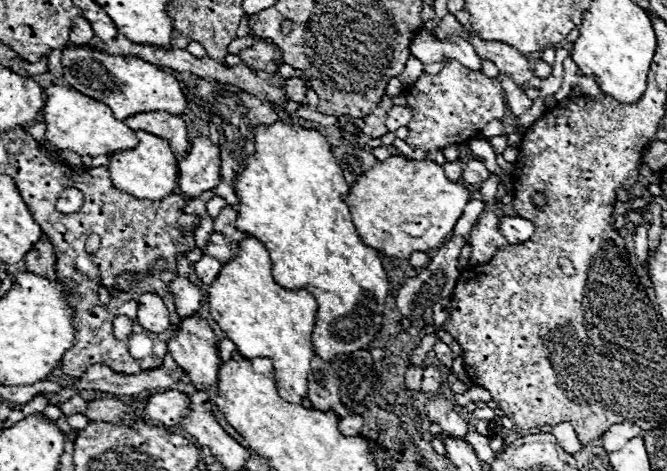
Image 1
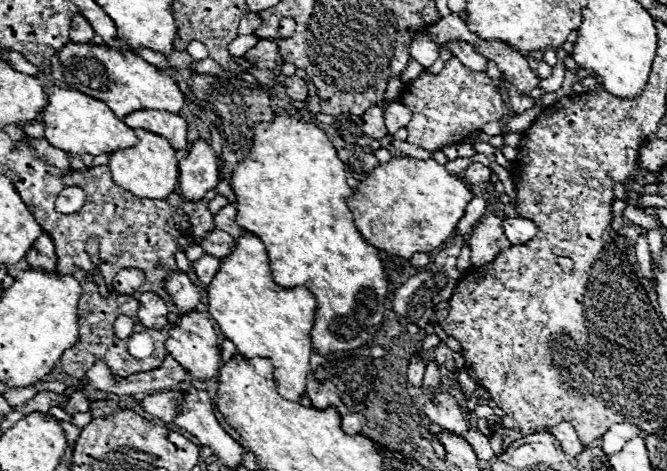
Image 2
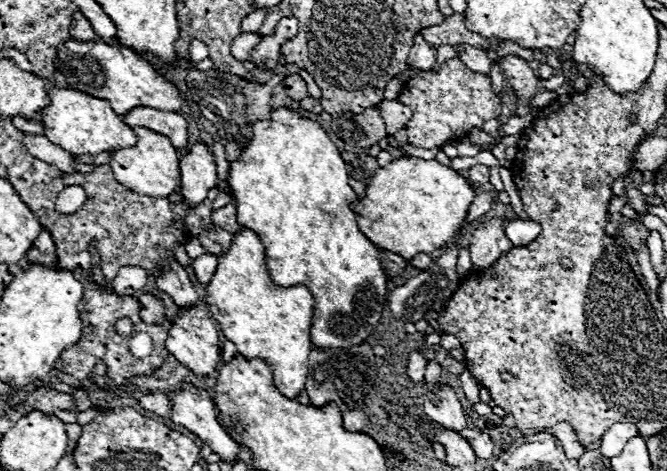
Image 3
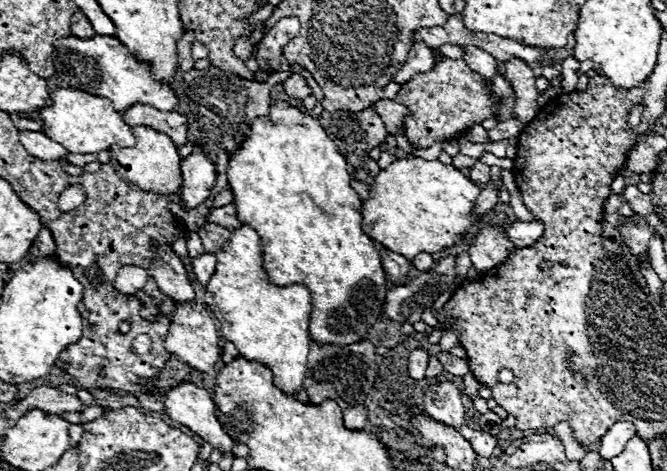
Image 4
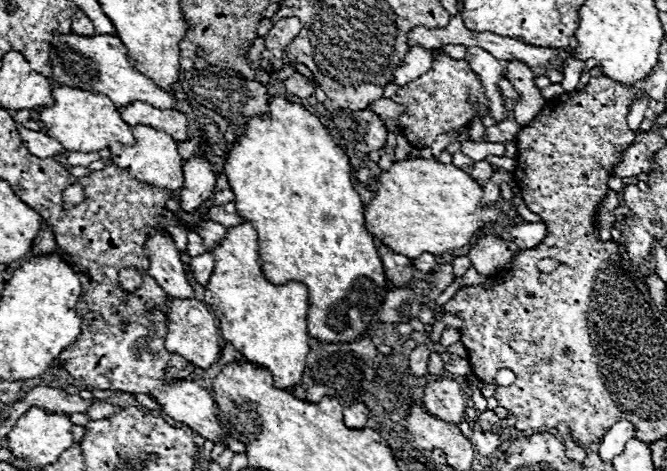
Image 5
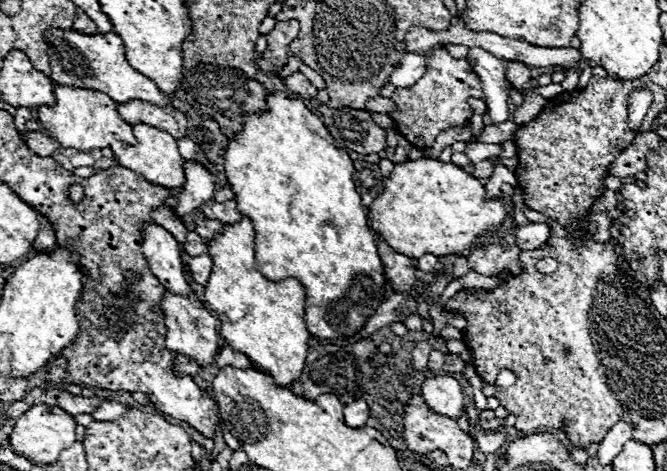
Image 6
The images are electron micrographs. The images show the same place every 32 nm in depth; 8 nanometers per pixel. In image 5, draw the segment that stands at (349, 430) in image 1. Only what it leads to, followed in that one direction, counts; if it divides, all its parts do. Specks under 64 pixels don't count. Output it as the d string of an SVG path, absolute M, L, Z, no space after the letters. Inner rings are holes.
M364 402L344 408L344 424L348 428L364 428L366 420L368 420L368 406Z

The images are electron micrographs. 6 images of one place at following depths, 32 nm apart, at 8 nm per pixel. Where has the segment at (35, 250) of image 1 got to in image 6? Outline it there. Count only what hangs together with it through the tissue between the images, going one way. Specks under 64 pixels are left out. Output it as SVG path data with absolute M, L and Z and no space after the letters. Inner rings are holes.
M38 214L38 220L42 220L42 228L40 228L40 232L38 232L38 236L36 236L36 240L33 242L33 249L36 252L44 252L44 250L54 248L56 232L54 232L52 224L42 214Z

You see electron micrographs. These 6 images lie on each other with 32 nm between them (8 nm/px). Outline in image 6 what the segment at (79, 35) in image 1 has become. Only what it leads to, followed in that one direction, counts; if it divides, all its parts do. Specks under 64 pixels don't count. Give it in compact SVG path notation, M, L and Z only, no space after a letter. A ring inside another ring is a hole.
M80 8L76 10L76 18L74 18L72 28L78 30L78 32L86 32L86 34L94 34L94 32L98 32L94 20L90 20L90 16L86 16L86 12L80 10Z

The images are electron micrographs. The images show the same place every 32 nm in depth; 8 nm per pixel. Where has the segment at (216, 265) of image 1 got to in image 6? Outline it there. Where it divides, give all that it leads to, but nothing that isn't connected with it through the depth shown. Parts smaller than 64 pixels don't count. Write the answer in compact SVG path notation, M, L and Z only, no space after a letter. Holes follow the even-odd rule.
M200 254L200 256L194 256L194 258L188 258L186 260L186 266L188 266L188 272L192 276L194 282L206 286L208 278L210 278L210 272L212 272L212 260L208 254Z

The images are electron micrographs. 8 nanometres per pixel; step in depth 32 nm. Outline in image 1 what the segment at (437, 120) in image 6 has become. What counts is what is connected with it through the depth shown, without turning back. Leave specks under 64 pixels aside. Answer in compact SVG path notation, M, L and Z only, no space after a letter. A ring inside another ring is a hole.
M446 62L438 74L422 74L408 90L406 104L414 116L408 122L406 142L420 150L444 148L450 144L464 144L488 122L502 120L506 116L504 90L494 78L464 68L460 62Z

